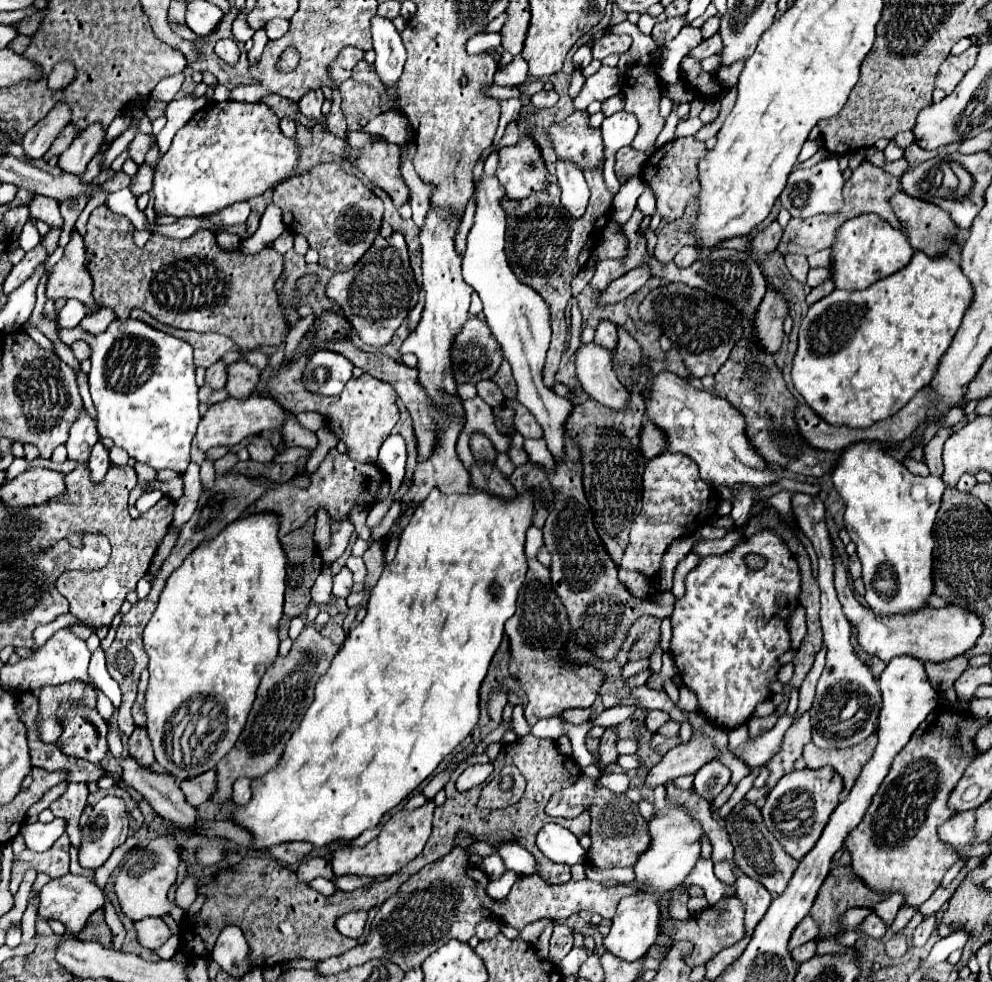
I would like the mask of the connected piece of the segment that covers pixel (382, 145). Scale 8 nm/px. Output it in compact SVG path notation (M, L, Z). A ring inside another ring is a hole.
M380 141L370 147L352 149L350 163L358 167L370 183L384 189L396 207L402 207L410 201L410 189L400 173L400 147Z

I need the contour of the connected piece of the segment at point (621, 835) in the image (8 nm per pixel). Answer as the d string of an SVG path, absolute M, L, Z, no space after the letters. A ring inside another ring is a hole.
M580 775L580 779L572 785L566 787L564 791L556 791L548 805L546 813L550 817L563 817L570 819L580 815L582 811L590 811L592 815L592 825L590 825L590 851L588 851L588 861L596 867L632 867L640 855L640 849L648 847L648 831L646 831L646 819L640 815L638 805L632 803L626 795L616 795L608 789L594 791L596 779L588 775Z

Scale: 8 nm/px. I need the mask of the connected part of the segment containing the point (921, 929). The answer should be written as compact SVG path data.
M936 915L924 917L924 921L922 921L922 923L916 927L916 931L914 931L914 945L916 945L916 947L922 947L922 945L930 939L934 927L936 927Z

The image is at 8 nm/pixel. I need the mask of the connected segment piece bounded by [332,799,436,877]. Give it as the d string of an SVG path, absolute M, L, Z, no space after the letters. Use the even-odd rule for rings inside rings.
M428 799L422 807L418 807L418 809L414 809L414 811L398 811L398 813L394 813L394 815L384 823L380 835L378 835L376 839L372 839L368 845L364 845L364 847L344 845L344 847L348 847L348 851L346 851L346 849L340 849L340 847L334 849L334 853L332 853L332 869L334 869L334 873L336 873L336 875L366 875L366 877L380 877L380 875L382 875L382 877L388 877L388 875L394 875L394 873L400 871L406 863L410 863L414 857L418 857L418 855L422 853L424 843L428 841L428 835L430 835L430 831L432 831L432 815L434 815L434 809L436 809L434 801Z

